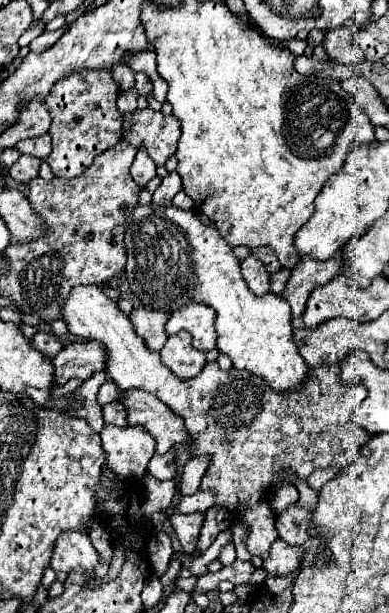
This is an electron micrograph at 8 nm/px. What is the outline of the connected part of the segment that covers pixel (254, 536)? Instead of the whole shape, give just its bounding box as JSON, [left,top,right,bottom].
[61,285,369,559]

